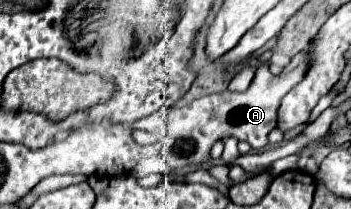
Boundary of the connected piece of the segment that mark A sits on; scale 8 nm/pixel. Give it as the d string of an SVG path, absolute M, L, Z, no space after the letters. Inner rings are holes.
M303 50L293 56L293 60L283 68L279 76L273 76L267 66L261 66L255 72L251 86L241 94L225 90L219 94L197 98L187 106L173 106L169 110L165 136L159 142L159 154L165 158L167 168L181 170L185 166L197 166L201 162L207 162L211 158L209 156L211 146L225 136L235 136L239 140L245 140L255 150L265 148L267 134L277 126L277 108L281 104L281 98L295 84L299 84L299 80L305 78L309 66L311 66L309 54Z

